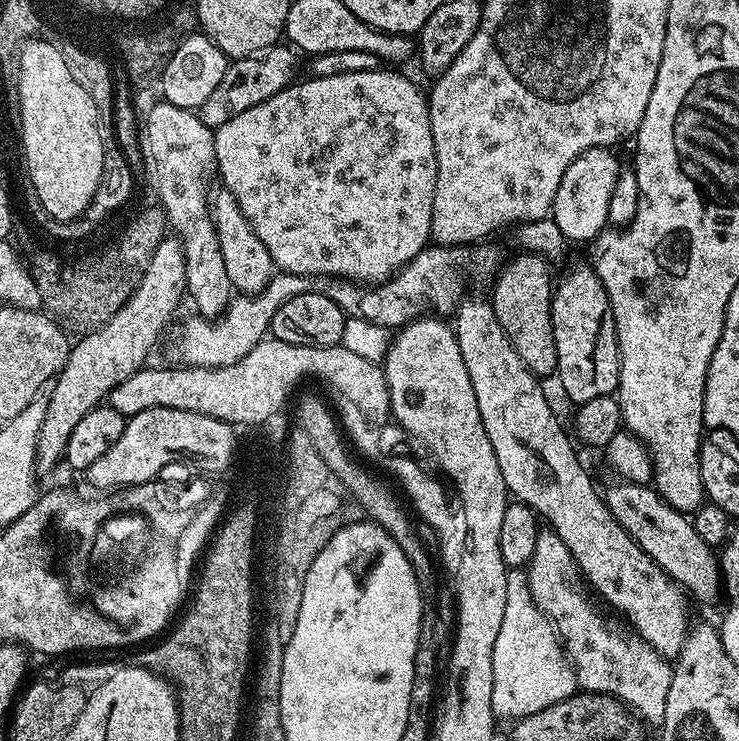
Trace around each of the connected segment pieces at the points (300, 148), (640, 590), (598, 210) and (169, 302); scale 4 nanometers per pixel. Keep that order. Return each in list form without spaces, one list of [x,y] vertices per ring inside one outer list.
[[[379,66],[375,70],[358,70],[356,73],[342,73],[331,75],[330,77],[313,75],[310,80],[301,82],[293,82],[284,88],[280,93],[274,94],[265,101],[258,102],[256,106],[252,106],[248,110],[238,114],[236,118],[230,119],[221,128],[215,129],[216,139],[216,172],[221,176],[223,187],[230,190],[230,194],[234,194],[234,198],[238,202],[238,206],[242,210],[242,214],[246,214],[246,218],[250,222],[250,226],[254,230],[254,234],[258,234],[258,238],[262,238],[262,246],[266,246],[266,250],[270,250],[270,258],[273,265],[281,272],[289,272],[290,274],[298,274],[299,276],[330,276],[341,280],[355,280],[363,282],[365,285],[371,286],[380,283],[381,280],[388,280],[397,272],[406,262],[410,262],[417,256],[422,249],[429,247],[430,237],[432,235],[432,211],[434,210],[434,190],[436,189],[436,179],[438,178],[438,162],[434,154],[434,134],[430,126],[430,114],[428,113],[428,97],[412,80],[407,80],[400,73],[400,70],[389,70],[387,67]]]
[[[480,296],[461,299],[454,313],[454,331],[462,362],[466,362],[466,374],[470,374],[470,386],[474,386],[482,426],[486,426],[486,438],[494,446],[494,458],[498,458],[498,470],[502,470],[509,493],[534,509],[537,517],[562,538],[587,587],[601,601],[613,604],[632,623],[635,635],[641,636],[659,656],[679,656],[690,627],[685,593],[618,526],[603,495],[592,485],[591,474],[576,457],[573,437],[564,433],[555,410],[548,405],[548,396],[540,385],[543,383],[518,358],[518,350],[510,346],[510,338],[494,318],[491,303]]]
[[[591,148],[578,154],[578,158],[566,166],[566,174],[562,174],[562,182],[558,182],[558,194],[554,194],[550,213],[565,241],[591,242],[609,227],[610,194],[614,194],[614,182],[618,182],[622,167],[616,162],[614,153],[612,148]]]
[[[166,236],[158,242],[140,284],[128,301],[104,325],[81,335],[81,340],[69,347],[64,369],[51,385],[52,397],[44,408],[40,429],[34,432],[37,473],[54,471],[56,463],[64,460],[66,442],[70,442],[70,434],[80,419],[90,414],[90,410],[101,407],[115,387],[149,363],[148,355],[160,331],[185,297],[185,278],[183,244],[177,237]]]

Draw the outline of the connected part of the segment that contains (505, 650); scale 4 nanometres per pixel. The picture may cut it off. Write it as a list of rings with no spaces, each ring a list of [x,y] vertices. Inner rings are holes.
[[[512,570],[508,573],[506,582],[506,614],[502,614],[502,630],[498,630],[498,642],[494,642],[494,658],[492,659],[494,670],[494,690],[492,691],[492,709],[497,717],[509,716],[509,721],[515,722],[522,716],[529,716],[538,710],[542,710],[551,704],[557,704],[559,700],[565,700],[567,696],[574,696],[578,691],[576,676],[572,672],[572,666],[568,663],[568,657],[557,636],[555,627],[538,610],[538,606],[532,600],[528,589],[528,577],[523,571]]]

